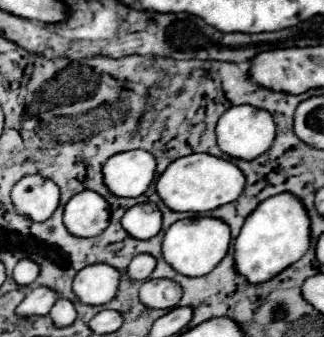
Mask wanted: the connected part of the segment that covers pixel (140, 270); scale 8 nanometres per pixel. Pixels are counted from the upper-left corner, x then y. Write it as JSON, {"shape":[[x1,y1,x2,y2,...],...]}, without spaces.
{"shape":[[143,253,143,255,137,255,137,257,129,263,127,275,129,275,131,281,145,281,145,279,151,275,153,269,155,269,155,259,153,259,151,255]]}

